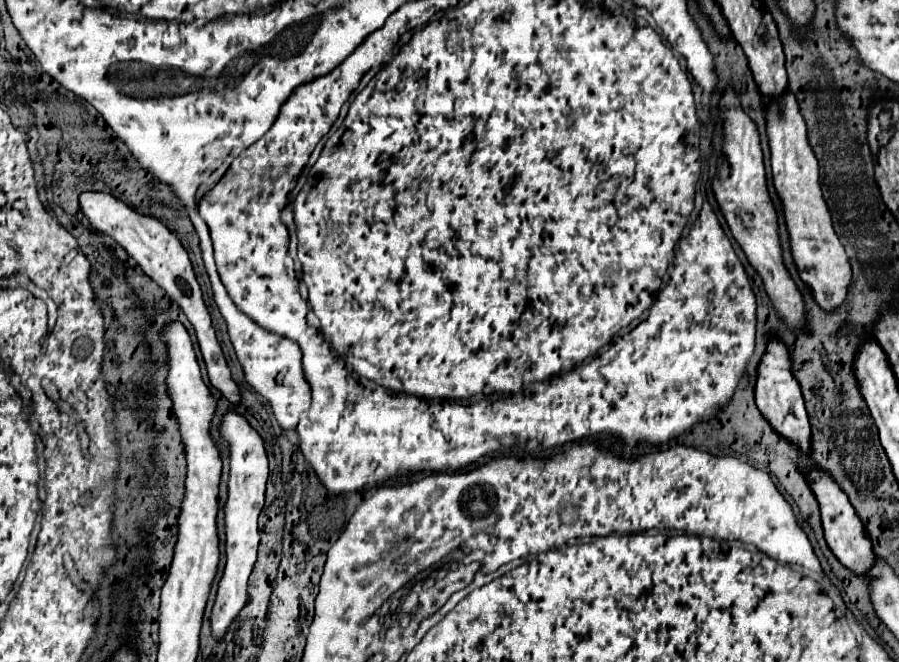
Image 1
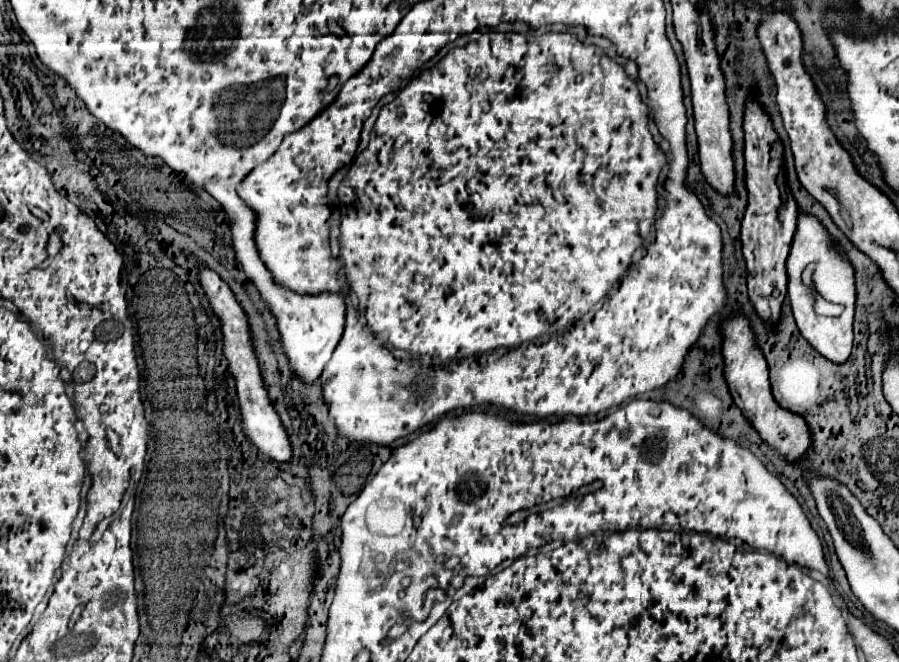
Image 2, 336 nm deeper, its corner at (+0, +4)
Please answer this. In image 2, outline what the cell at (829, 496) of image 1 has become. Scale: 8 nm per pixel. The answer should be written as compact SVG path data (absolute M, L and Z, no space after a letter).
M737 313L733 319L727 319L723 325L723 357L725 357L725 379L729 383L729 391L735 399L735 405L743 411L743 417L753 425L753 429L761 435L761 439L775 447L781 457L785 457L789 463L795 463L801 459L801 455L807 455L813 449L813 437L807 421L781 407L773 393L769 383L769 369L763 353L755 347L753 331L749 327L749 321Z

